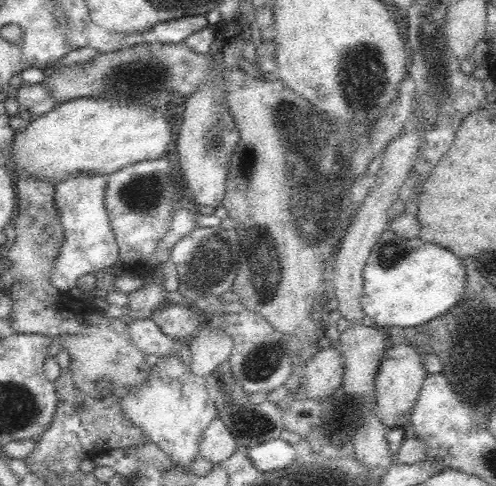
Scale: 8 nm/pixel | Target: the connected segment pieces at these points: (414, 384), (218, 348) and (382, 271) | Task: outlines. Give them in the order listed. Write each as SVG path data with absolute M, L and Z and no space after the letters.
M389 345L382 357L382 364L375 380L374 411L389 429L402 427L408 430L412 411L428 374L424 369L422 357L422 354L412 346L393 345Z
M205 320L188 341L188 346L191 353L191 372L195 376L208 377L220 364L229 361L233 339L228 334L211 328Z
M390 229L382 232L378 242L372 247L363 270L363 296L359 299L365 316L371 318L376 328L396 326L418 326L444 312L448 312L460 300L465 291L466 271L463 259L456 253L440 246L428 243L420 237L404 239Z

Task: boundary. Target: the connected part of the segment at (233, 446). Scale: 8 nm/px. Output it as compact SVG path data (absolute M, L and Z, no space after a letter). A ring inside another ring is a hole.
M216 417L205 428L200 442L200 458L214 465L226 461L240 448L228 427Z

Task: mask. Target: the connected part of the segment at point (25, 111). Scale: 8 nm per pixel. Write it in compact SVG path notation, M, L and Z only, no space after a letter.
M42 83L23 84L16 90L15 97L20 103L17 115L21 118L22 126L26 126L31 120L57 108L58 102Z

